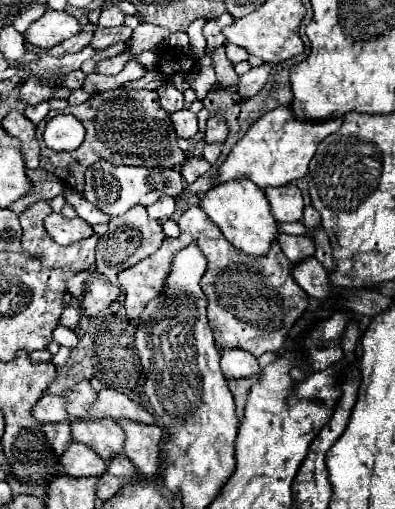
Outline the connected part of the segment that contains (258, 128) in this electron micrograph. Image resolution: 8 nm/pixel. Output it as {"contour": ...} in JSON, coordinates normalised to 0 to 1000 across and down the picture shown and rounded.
{"contour":[[[709,208],[699,216],[684,216],[628,251],[613,275],[597,279],[597,287],[582,295],[577,310],[537,350],[537,365],[567,361],[597,350],[628,350],[648,365],[673,373],[684,365],[699,369],[699,365],[719,365],[744,354],[759,354],[780,338],[780,322],[800,303],[810,275],[846,263],[861,251],[861,244],[866,244],[866,232],[825,236],[825,240],[759,240],[739,232],[734,208]]]}

